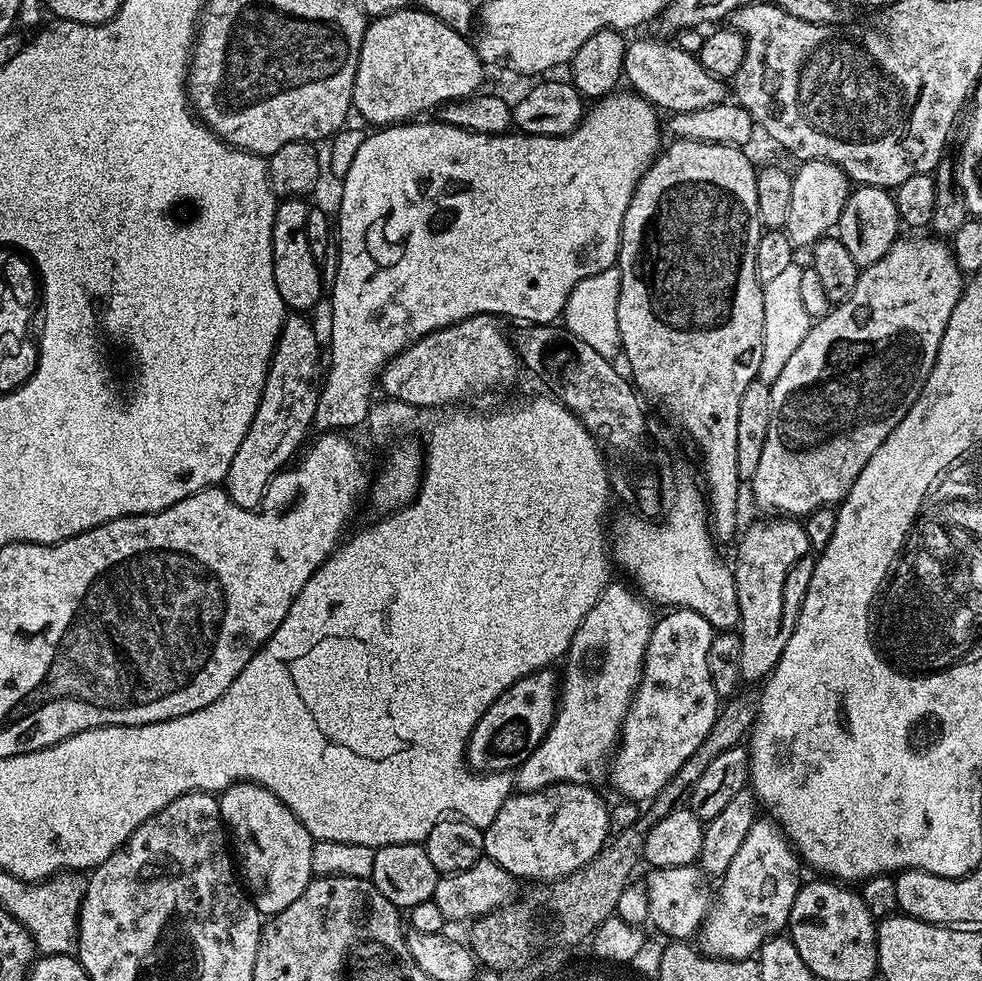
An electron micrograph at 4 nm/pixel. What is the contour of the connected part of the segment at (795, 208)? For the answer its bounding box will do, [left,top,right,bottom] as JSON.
[783,160,850,249]

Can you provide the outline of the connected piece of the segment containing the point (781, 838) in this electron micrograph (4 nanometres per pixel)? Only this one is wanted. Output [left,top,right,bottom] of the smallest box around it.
[698,818,802,960]

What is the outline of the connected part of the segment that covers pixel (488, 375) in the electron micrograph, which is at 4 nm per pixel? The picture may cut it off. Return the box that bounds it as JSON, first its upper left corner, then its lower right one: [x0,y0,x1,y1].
[379,316,522,410]

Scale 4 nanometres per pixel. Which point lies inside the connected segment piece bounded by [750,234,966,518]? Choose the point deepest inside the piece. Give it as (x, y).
(861, 366)

